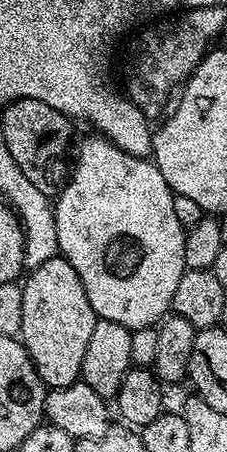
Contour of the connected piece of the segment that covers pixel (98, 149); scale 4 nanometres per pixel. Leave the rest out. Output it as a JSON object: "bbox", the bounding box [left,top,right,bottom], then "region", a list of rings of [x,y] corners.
{"bbox":[53,138,188,329],"region":[[[93,138],[79,145],[78,164],[53,200],[58,249],[61,258],[76,269],[97,318],[131,329],[153,327],[171,310],[176,285],[188,270],[184,261],[187,228],[180,225],[172,209],[175,194],[153,161],[132,157],[104,138]]]}

